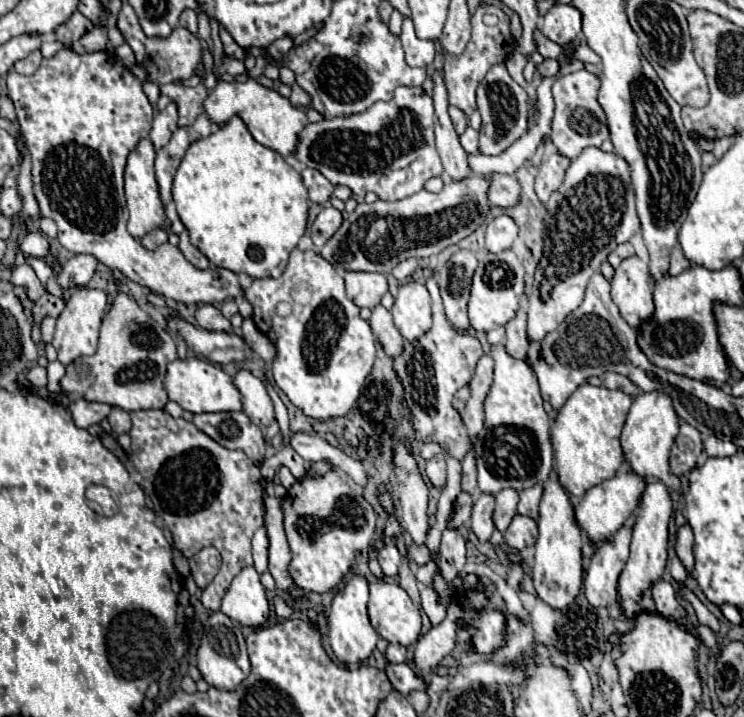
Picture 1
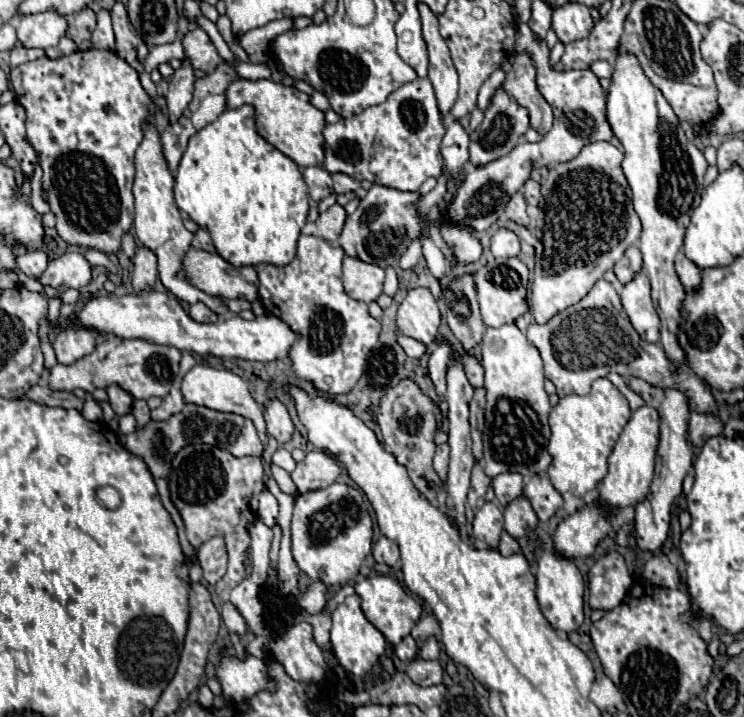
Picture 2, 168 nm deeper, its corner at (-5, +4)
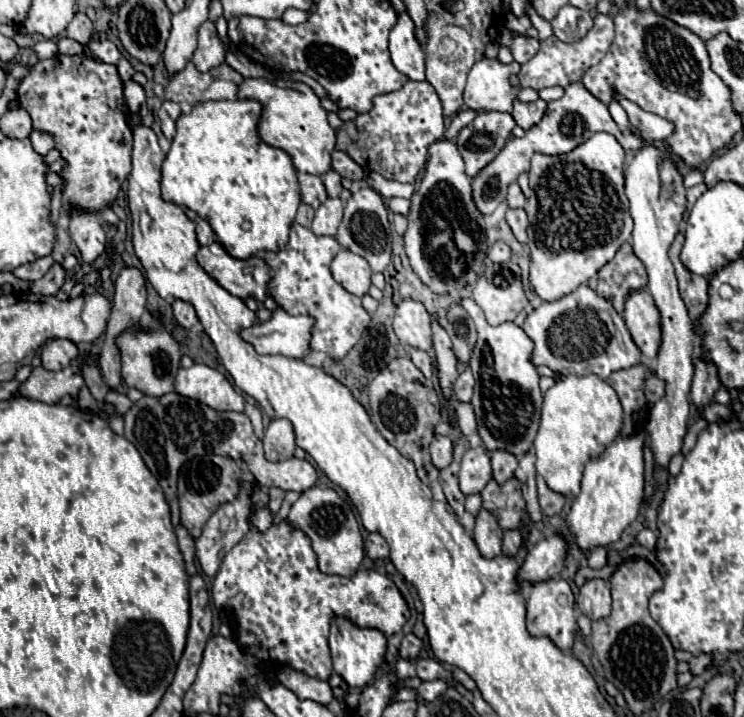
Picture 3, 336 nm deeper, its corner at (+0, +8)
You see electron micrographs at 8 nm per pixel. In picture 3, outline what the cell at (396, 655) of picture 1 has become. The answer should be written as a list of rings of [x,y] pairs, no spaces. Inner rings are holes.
[[[409,633],[409,635],[405,635],[405,637],[403,637],[403,641],[401,641],[399,655],[401,655],[403,659],[417,661],[417,657],[419,657],[421,649],[423,649],[423,641],[421,641],[419,637],[415,637],[413,633]]]

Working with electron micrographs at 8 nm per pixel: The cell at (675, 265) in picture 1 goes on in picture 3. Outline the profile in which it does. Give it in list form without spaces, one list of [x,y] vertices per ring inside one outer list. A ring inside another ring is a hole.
[[[683,233],[677,235],[677,239],[673,241],[671,249],[669,249],[669,257],[671,257],[671,263],[675,267],[675,275],[677,275],[677,281],[679,281],[679,291],[681,291],[681,297],[689,309],[689,315],[693,321],[699,321],[699,317],[705,313],[707,309],[707,303],[709,303],[709,295],[707,295],[707,289],[709,289],[709,279],[707,277],[699,277],[699,275],[693,275],[679,259],[679,253],[681,253],[681,247],[683,247]]]

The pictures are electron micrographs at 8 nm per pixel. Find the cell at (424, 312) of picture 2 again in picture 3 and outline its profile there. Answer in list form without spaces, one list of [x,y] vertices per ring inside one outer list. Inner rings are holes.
[[[401,301],[393,319],[393,329],[405,347],[429,351],[431,345],[431,323],[429,313],[419,301]]]

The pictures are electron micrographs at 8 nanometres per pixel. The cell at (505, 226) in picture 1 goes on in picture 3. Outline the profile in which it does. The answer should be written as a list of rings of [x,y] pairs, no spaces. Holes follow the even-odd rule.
[[[497,241],[497,243],[489,249],[487,257],[489,257],[493,263],[505,263],[505,261],[511,259],[511,249],[509,249],[509,245]]]

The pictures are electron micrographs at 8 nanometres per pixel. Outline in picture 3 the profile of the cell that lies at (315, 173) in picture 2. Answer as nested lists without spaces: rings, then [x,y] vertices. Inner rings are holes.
[[[299,173],[299,185],[301,185],[301,199],[303,199],[303,203],[311,205],[313,209],[317,209],[327,199],[325,185],[323,185],[321,177],[309,175],[309,173]]]

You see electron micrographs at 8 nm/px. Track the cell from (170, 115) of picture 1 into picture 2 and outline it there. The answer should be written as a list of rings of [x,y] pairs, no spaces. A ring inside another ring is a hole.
[[[182,61],[182,67],[176,69],[172,81],[170,81],[170,91],[166,95],[168,103],[168,121],[178,121],[192,101],[192,89],[194,89],[194,71],[188,61]]]

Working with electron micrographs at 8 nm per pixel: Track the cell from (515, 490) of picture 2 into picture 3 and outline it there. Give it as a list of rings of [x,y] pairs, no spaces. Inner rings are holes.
[[[495,451],[495,453],[491,453],[491,465],[493,465],[493,479],[497,483],[503,483],[513,477],[513,473],[517,469],[517,457],[513,453]]]

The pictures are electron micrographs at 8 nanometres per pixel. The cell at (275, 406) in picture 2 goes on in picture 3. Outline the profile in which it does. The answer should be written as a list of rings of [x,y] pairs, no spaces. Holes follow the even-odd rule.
[[[275,419],[265,429],[265,457],[269,461],[287,461],[295,451],[295,433],[287,419]]]

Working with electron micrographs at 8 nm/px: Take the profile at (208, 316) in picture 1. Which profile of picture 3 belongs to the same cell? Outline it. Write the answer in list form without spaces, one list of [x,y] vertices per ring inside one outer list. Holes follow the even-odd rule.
[[[175,299],[175,301],[173,301],[173,317],[175,317],[175,321],[177,321],[181,327],[185,327],[185,329],[191,329],[193,325],[199,323],[193,305],[191,305],[191,303],[185,303],[185,301],[181,301],[181,299]]]

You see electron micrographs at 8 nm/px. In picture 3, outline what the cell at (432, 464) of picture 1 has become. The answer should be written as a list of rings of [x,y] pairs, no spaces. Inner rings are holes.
[[[435,435],[431,441],[431,459],[437,469],[445,469],[453,461],[453,443],[445,435]]]

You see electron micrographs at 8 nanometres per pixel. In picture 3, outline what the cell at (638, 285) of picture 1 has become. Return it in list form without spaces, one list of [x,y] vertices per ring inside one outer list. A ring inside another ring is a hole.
[[[635,291],[625,303],[623,319],[643,357],[655,359],[659,353],[661,325],[659,325],[659,309],[655,309],[651,293]]]

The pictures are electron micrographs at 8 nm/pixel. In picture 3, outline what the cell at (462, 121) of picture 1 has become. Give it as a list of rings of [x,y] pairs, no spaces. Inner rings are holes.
[[[435,141],[427,157],[425,171],[413,183],[415,193],[411,195],[403,247],[415,275],[435,295],[451,295],[479,277],[487,251],[483,215],[475,209],[475,201],[471,201],[471,179],[465,175],[463,159],[455,143]]]

